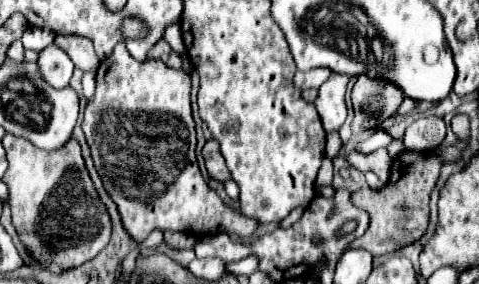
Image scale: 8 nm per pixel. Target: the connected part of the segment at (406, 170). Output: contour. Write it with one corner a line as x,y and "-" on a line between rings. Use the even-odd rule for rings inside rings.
447,147
443,155
439,155
437,151
431,153
409,153
405,151
401,157
397,157
393,161
393,169
391,169
391,179
389,183
379,189
361,189
357,193
351,195
351,201
355,207
365,209
371,217
371,225
365,231
363,237
355,239
351,243
351,247
361,247
367,249
373,255
387,255
393,253
397,249
401,249
403,245
409,245
413,241
417,241
425,229
427,229
427,221
429,221
429,195
437,183
439,177
439,169
443,163
447,161
457,161
459,159
459,149
457,147

